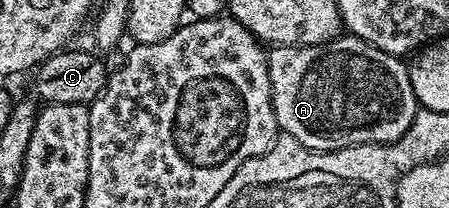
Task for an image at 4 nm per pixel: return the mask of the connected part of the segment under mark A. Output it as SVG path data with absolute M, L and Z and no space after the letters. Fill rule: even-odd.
M342 35L322 45L278 45L268 50L271 99L278 130L298 141L303 149L331 153L352 145L389 145L411 127L419 104L406 62L379 51L352 35Z

